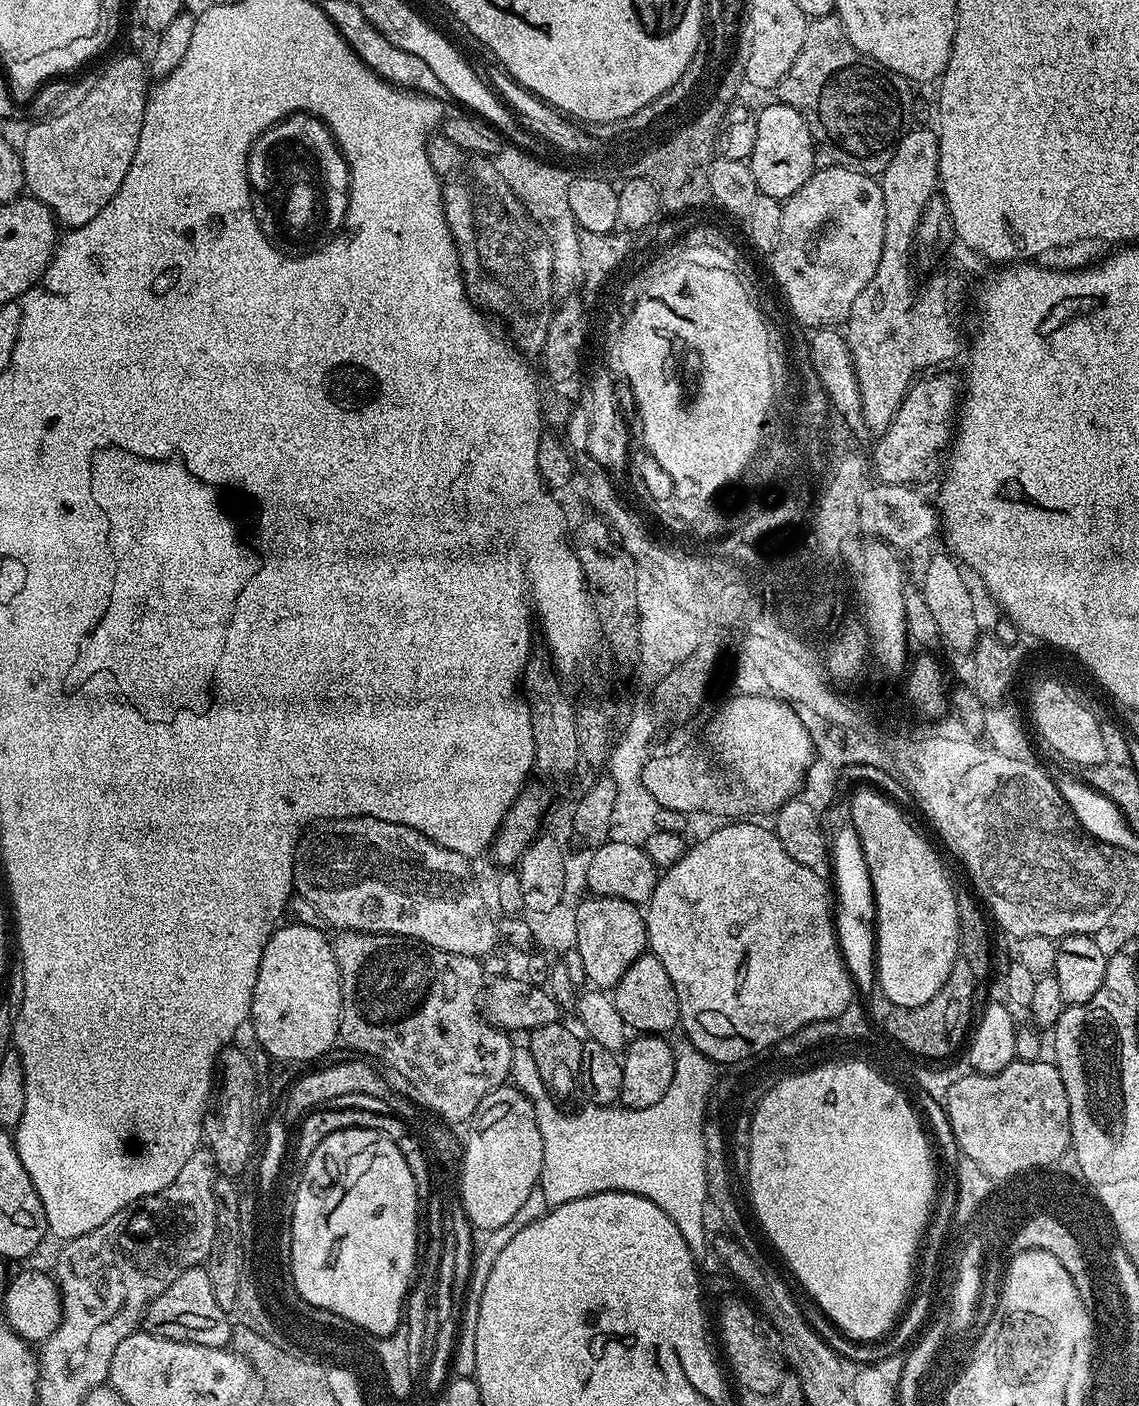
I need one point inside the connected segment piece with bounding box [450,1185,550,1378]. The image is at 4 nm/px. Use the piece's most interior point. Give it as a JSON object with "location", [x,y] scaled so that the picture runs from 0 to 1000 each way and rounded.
{"location":[428,884]}

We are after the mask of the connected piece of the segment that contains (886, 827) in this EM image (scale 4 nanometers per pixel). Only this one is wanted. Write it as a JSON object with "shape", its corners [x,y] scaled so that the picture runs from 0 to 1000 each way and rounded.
{"shape":[[[752,563],[746,567],[746,571],[748,573],[748,581],[750,582],[750,590],[753,590],[753,596],[757,599],[757,607],[760,607],[760,616],[766,625],[766,635],[769,637],[767,688],[771,692],[771,703],[777,706],[782,713],[787,713],[794,716],[808,716],[811,713],[817,713],[817,710],[820,710],[820,707],[824,707],[824,704],[827,704],[827,701],[831,698],[831,696],[834,696],[834,690],[838,687],[836,680],[838,676],[839,669],[839,647],[837,645],[836,637],[833,637],[832,629],[830,629],[829,623],[826,623],[825,615],[823,615],[822,609],[815,605],[815,602],[811,600],[810,597],[806,597],[808,593],[806,589],[803,589],[790,578],[788,573],[782,572],[773,563]]]}

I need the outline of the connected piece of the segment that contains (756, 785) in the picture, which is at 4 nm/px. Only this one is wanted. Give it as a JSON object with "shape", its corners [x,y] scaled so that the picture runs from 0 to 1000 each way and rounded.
{"shape":[[[644,495],[644,498],[633,502],[632,506],[625,509],[628,514],[625,516],[624,548],[601,538],[569,543],[565,555],[579,571],[598,575],[626,574],[628,577],[640,578],[644,582],[667,582],[670,578],[680,579],[691,569],[696,568],[703,563],[707,550],[713,543],[714,531],[711,522],[697,504],[678,495]]]}

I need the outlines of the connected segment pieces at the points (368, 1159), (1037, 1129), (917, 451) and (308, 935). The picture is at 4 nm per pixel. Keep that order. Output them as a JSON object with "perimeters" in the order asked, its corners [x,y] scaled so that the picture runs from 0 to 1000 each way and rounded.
{"perimeters":[[[[305,802],[290,807],[290,809],[284,811],[279,818],[272,821],[267,829],[267,834],[263,836],[263,842],[259,844],[256,863],[256,910],[262,920],[272,929],[291,932],[293,935],[306,938],[313,946],[319,946],[320,948],[332,951],[343,950],[352,937],[353,932],[347,928],[351,927],[353,912],[356,910],[356,905],[360,903],[360,883],[367,878],[368,863],[368,851],[365,849],[363,835],[357,829],[349,812],[343,811],[334,805],[320,802]]],[[[917,752],[910,754],[889,754],[883,761],[868,765],[845,764],[838,772],[834,772],[831,780],[832,784],[832,799],[836,802],[838,816],[849,817],[857,825],[863,828],[867,834],[874,836],[882,836],[892,831],[902,831],[903,828],[925,826],[939,819],[941,807],[939,807],[939,784],[936,781],[936,772],[932,772],[932,764],[926,756],[920,757]]],[[[825,263],[808,269],[812,270],[805,270],[795,280],[781,304],[772,308],[770,313],[773,314],[766,319],[764,329],[765,335],[774,344],[803,345],[808,343],[804,341],[813,341],[818,336],[818,326],[835,317],[845,270],[844,268],[842,270],[829,264],[832,263]]],[[[252,657],[243,659],[234,670],[234,676],[227,687],[227,698],[223,701],[219,731],[221,728],[227,745],[241,754],[245,751],[274,751],[280,755],[284,748],[290,748],[291,742],[296,742],[299,735],[300,704],[297,684],[293,681],[293,676],[288,677],[281,666],[277,666],[280,659],[274,657]]]]}

